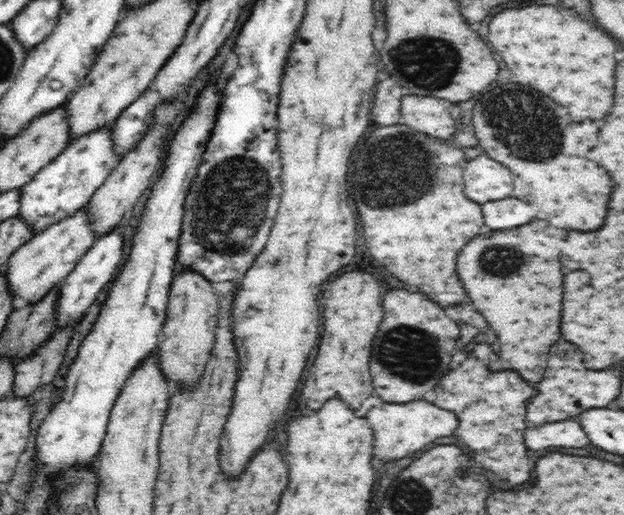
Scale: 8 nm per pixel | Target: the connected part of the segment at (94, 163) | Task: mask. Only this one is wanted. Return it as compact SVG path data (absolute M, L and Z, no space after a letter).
M110 122L103 129L95 130L69 142L59 156L55 156L48 166L39 170L31 182L22 186L18 216L33 229L35 234L44 232L51 224L87 206L96 190L119 165L120 159L112 149L114 147L111 141L113 126L115 122Z

